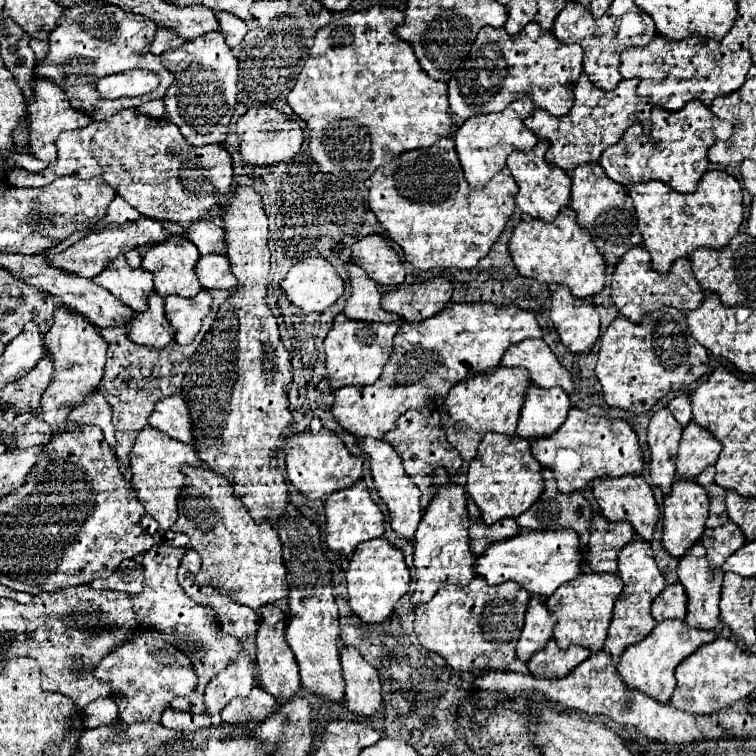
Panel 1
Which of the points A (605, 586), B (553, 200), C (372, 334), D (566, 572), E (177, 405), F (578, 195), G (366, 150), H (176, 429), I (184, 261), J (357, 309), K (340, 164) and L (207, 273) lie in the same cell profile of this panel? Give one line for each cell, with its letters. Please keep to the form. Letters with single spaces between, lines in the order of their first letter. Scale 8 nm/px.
A
B
C
D
E H
F
G K
I
J
L

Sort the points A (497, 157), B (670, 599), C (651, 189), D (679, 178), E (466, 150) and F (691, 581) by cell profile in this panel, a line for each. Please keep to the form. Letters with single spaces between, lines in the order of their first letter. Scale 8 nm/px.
A E
B
C
D
F

